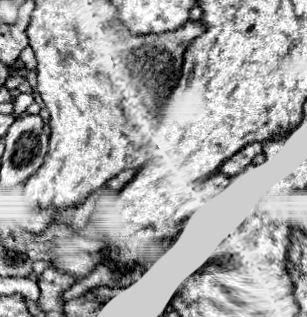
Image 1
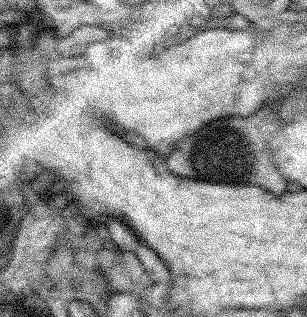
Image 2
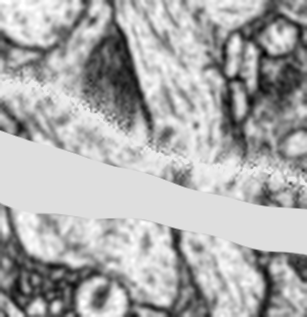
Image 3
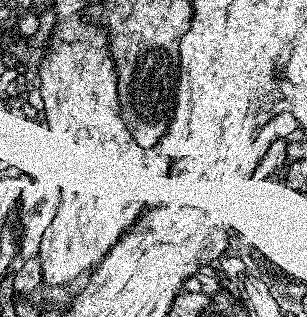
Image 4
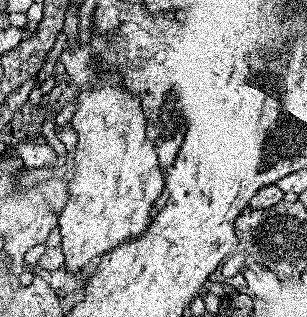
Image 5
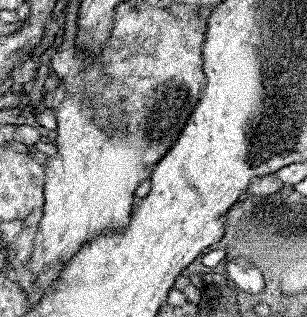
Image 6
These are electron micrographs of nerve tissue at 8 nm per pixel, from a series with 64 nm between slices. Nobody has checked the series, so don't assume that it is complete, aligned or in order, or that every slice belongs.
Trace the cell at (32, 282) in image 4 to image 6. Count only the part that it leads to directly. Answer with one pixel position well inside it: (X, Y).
(19, 248)

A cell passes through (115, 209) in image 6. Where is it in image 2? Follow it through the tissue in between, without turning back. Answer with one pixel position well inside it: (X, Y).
(165, 100)

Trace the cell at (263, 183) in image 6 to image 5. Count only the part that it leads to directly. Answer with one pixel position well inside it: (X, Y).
(270, 195)

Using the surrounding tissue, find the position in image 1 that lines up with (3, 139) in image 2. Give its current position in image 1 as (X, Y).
(105, 290)

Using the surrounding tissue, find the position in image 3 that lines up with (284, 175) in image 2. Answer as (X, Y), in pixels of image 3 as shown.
(88, 4)

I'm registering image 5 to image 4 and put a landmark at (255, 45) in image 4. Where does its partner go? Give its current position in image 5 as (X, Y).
(242, 71)

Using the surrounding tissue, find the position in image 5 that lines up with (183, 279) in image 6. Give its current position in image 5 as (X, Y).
(207, 292)

